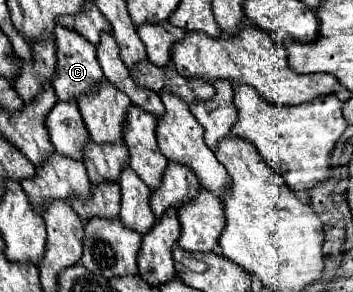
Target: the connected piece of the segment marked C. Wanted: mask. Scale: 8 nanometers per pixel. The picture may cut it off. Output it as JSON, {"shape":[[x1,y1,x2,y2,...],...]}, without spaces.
{"shape":[[57,25,57,79,53,89,61,101,77,99,83,93,91,93,103,79,103,71,97,61,97,51,91,43,85,43,81,35,73,35,67,27]]}

